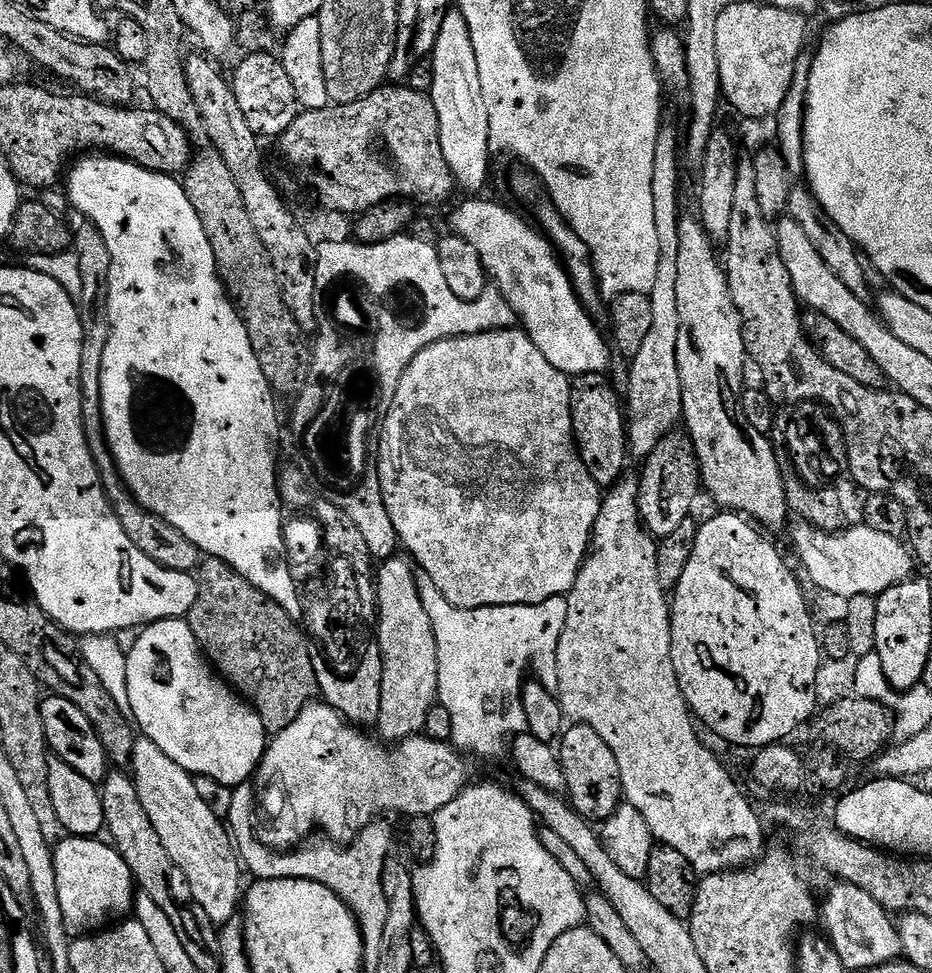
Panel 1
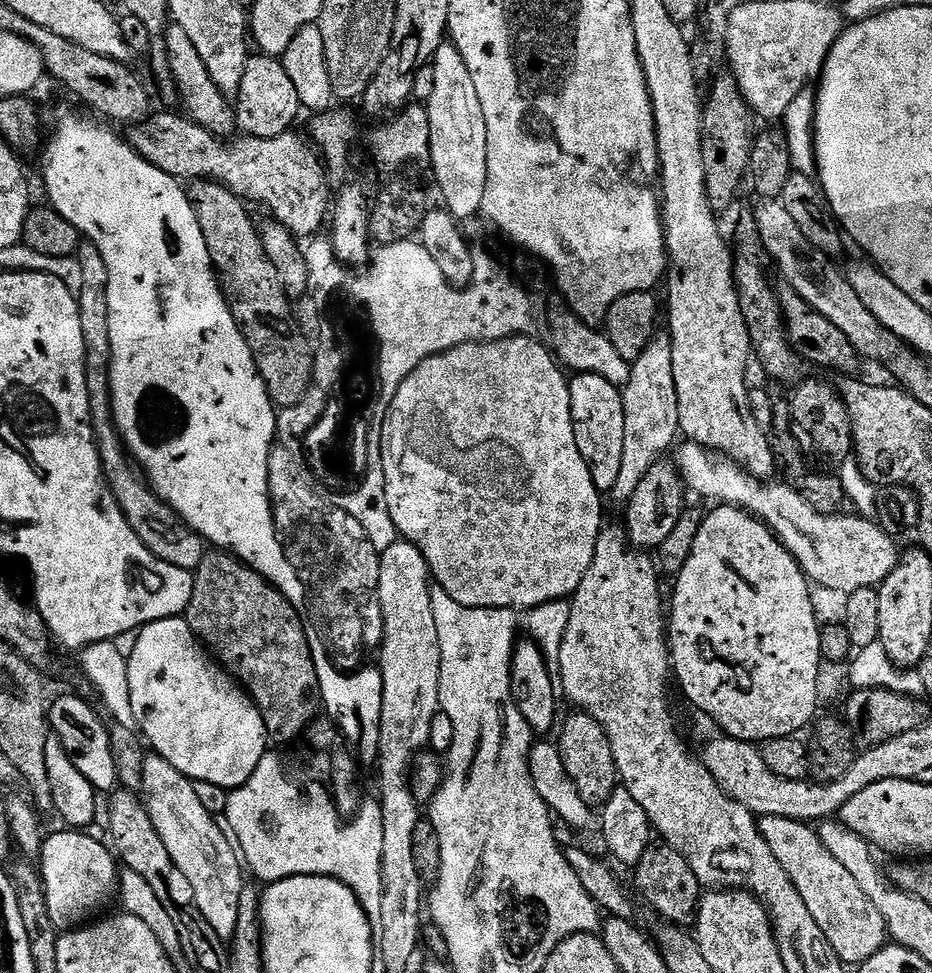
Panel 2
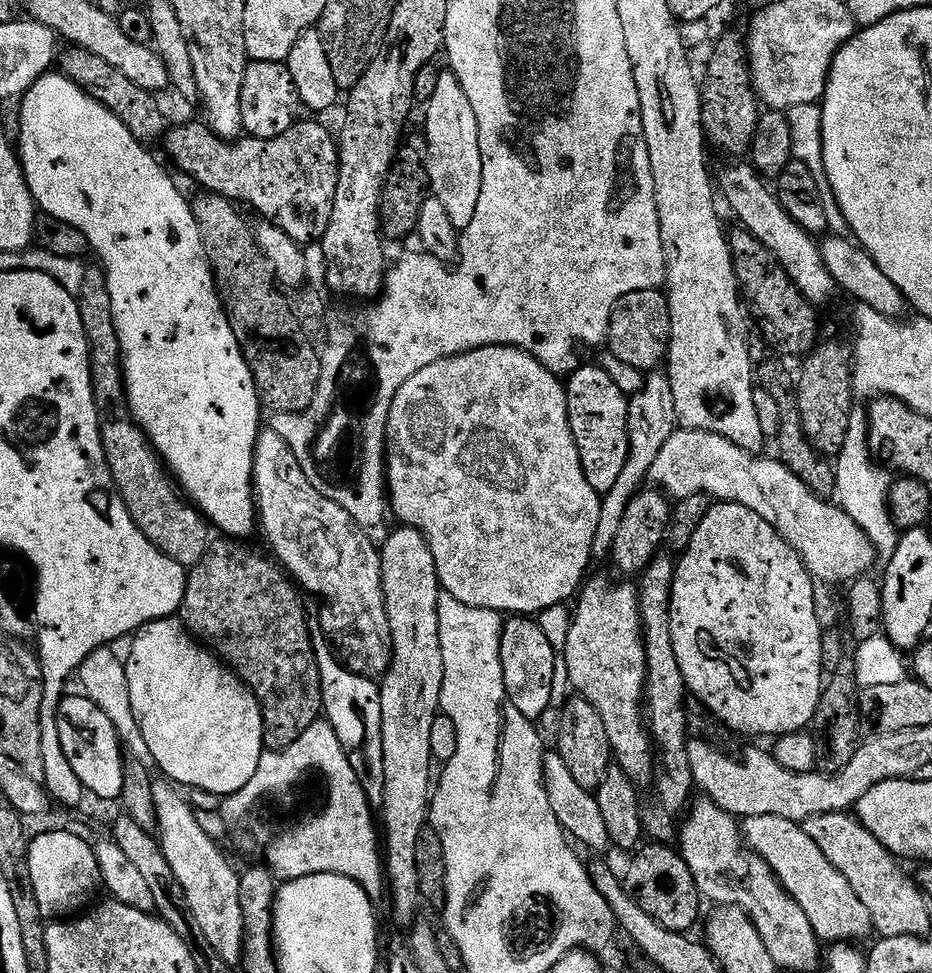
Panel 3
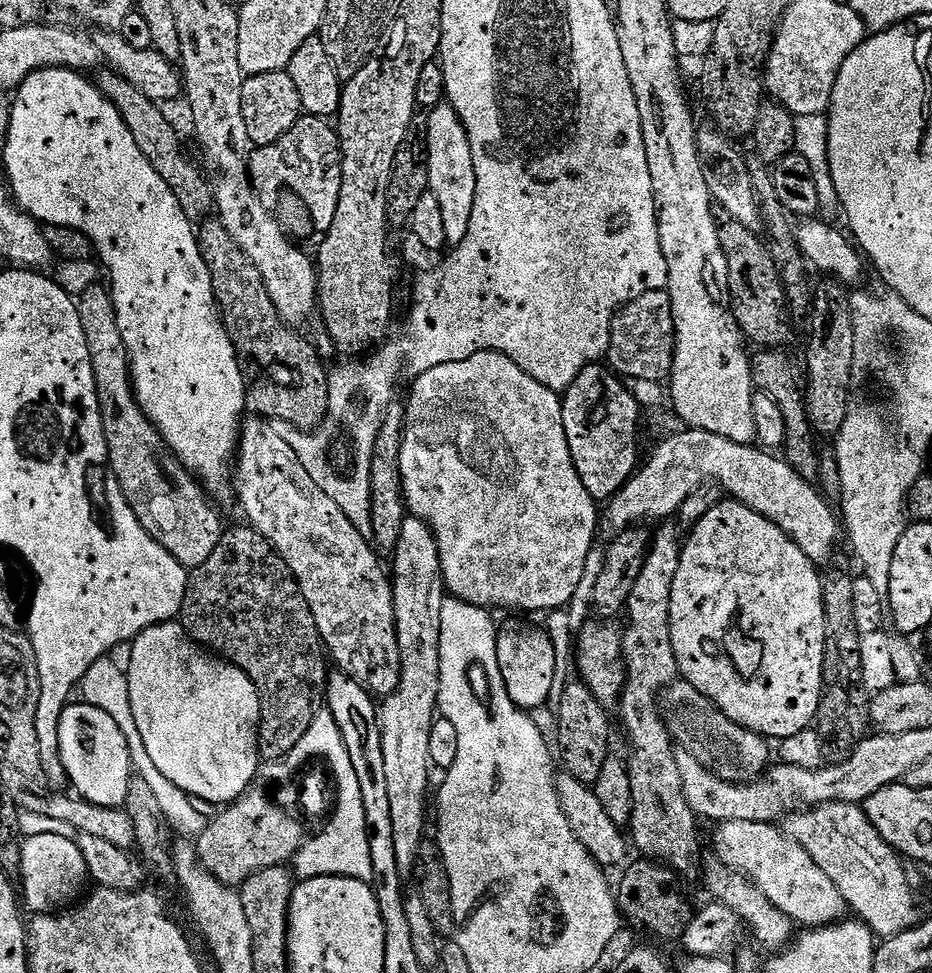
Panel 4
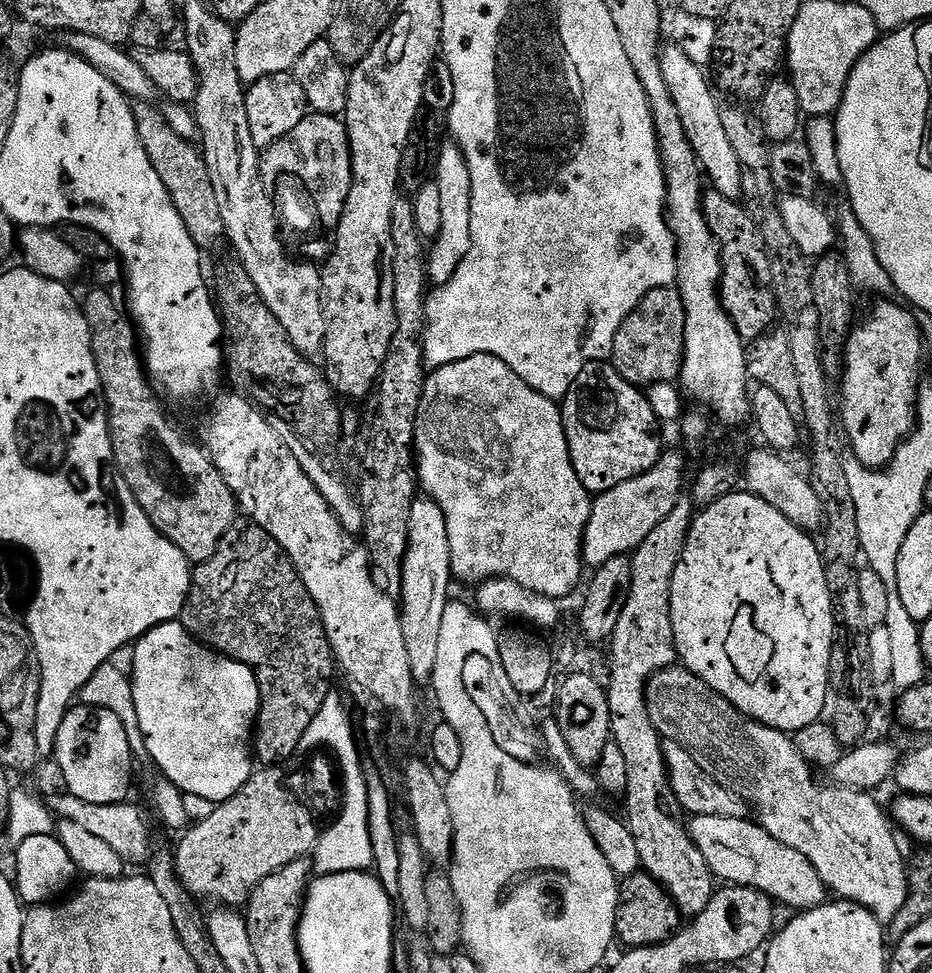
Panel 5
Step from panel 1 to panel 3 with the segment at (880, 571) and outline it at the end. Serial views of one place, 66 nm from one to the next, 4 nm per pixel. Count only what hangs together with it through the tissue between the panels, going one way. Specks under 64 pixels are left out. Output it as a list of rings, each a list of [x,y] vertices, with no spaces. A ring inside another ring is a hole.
[[[684,428],[671,436],[666,446],[662,448],[654,466],[650,466],[648,480],[659,491],[667,494],[673,501],[679,502],[690,498],[694,494],[711,496],[713,501],[727,502],[729,504],[741,504],[746,510],[754,510],[758,518],[766,518],[774,530],[784,537],[796,553],[802,558],[802,562],[812,573],[817,581],[825,580],[828,584],[847,585],[853,580],[867,577],[872,568],[872,563],[877,563],[876,547],[866,538],[864,531],[840,509],[839,503],[829,501],[825,497],[818,496],[810,491],[802,478],[795,476],[779,459],[756,460],[753,453],[747,452],[742,446],[734,446],[726,438],[722,438],[713,432],[700,432],[696,428]]]

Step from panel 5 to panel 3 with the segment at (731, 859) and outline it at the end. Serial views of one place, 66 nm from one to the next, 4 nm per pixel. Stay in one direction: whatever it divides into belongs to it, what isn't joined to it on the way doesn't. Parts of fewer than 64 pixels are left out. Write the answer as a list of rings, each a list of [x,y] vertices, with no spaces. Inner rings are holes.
[[[774,814],[749,816],[743,821],[742,831],[747,847],[772,867],[772,873],[778,877],[780,885],[796,899],[798,906],[802,906],[802,910],[806,910],[806,918],[810,918],[810,926],[814,926],[821,941],[860,942],[856,940],[864,940],[868,935],[873,935],[870,910],[866,910],[862,898],[854,894],[854,886],[850,886],[850,882],[832,865],[830,858],[826,858],[826,854],[818,850],[818,842],[814,842],[814,838],[810,838],[810,834],[806,834],[804,827],[797,821],[790,818],[778,818]]]

